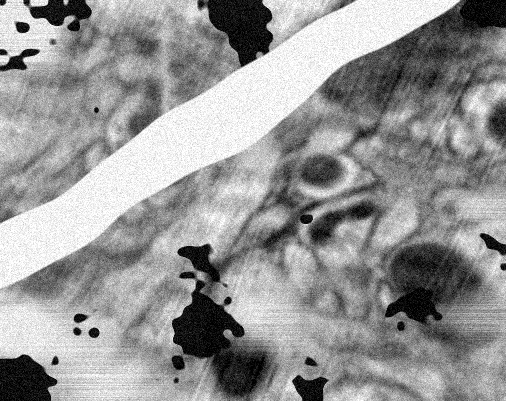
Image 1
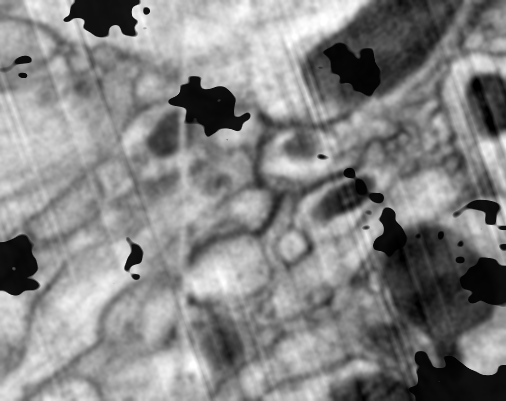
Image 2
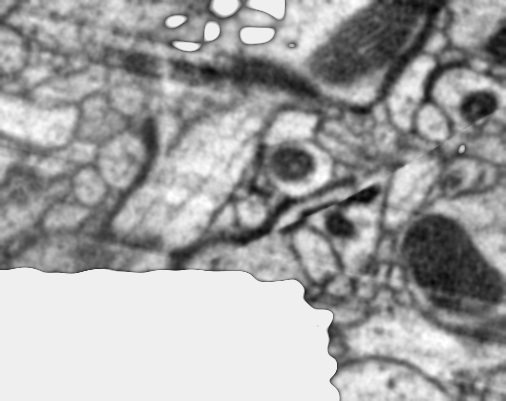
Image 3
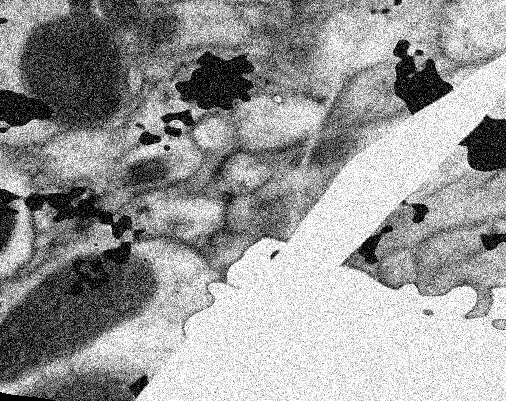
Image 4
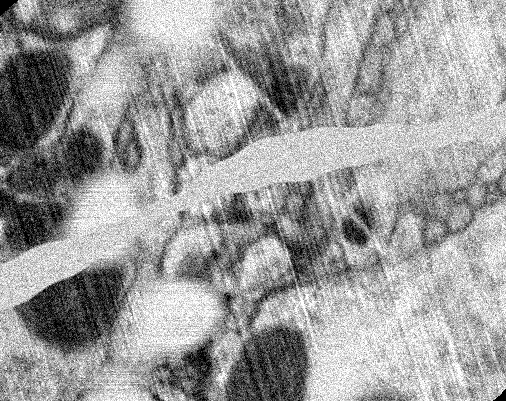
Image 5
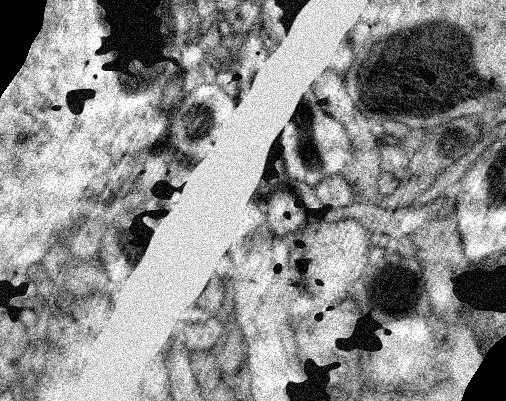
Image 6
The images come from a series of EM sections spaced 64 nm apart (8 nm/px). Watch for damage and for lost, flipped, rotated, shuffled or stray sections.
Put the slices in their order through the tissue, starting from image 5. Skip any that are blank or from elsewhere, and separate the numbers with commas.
5, 4, 2, 6, 1, 3

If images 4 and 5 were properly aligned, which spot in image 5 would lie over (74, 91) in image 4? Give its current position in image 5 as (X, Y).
(84, 297)

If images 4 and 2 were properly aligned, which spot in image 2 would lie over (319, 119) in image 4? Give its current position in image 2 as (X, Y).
(184, 279)

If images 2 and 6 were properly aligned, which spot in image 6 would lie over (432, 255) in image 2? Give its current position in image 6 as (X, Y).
(391, 65)

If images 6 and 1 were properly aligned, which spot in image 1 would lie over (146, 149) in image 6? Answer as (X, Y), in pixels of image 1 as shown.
(278, 134)

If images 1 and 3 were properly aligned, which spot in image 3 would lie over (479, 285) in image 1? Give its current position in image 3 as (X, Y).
(482, 255)

